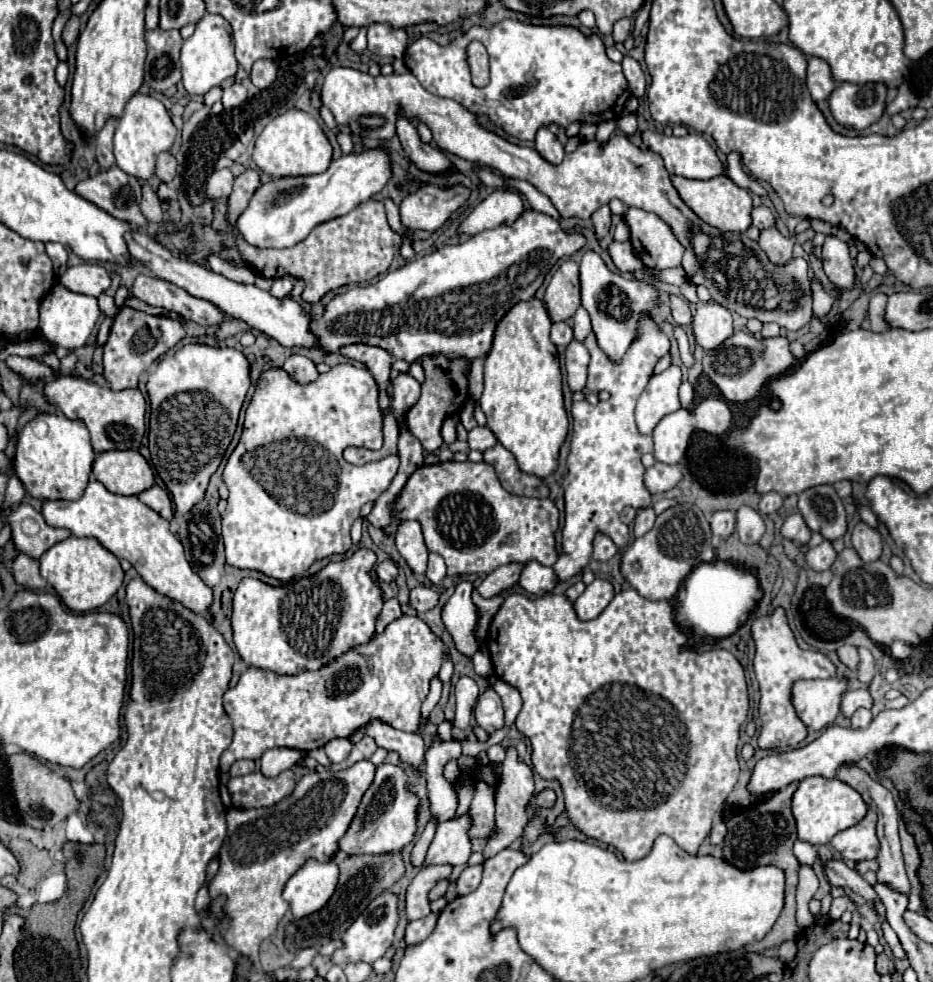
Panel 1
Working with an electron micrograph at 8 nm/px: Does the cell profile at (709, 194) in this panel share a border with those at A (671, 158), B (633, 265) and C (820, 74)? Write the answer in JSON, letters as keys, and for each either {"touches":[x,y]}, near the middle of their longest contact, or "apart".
{"A":{"touches":[695,178]},"B":"apart","C":"apart"}

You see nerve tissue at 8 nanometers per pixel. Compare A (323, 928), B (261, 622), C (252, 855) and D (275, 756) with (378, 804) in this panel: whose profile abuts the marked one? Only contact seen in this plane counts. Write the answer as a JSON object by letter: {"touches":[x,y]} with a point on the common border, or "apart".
{"A":{"touches":[368,853]},"B":"apart","C":{"touches":[357,808]},"D":"apart"}

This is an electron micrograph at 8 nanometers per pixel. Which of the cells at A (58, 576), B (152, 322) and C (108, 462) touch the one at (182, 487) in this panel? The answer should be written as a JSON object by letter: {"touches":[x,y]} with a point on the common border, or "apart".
{"A":"apart","B":{"touches":[159,360]},"C":{"touches":[151,465]}}

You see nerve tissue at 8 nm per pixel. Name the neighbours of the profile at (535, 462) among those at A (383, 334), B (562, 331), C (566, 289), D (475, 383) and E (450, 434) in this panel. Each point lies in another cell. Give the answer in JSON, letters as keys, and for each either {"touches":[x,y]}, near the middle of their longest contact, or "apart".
{"A":{"touches":[500,319]},"B":{"touches":[550,337]},"C":{"touches":[547,309]},"D":{"touches":[483,379]},"E":"apart"}

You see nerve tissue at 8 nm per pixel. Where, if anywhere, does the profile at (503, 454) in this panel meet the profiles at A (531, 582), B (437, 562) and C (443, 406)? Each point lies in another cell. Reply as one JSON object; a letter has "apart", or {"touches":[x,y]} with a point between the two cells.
{"A":"apart","B":"apart","C":"apart"}

